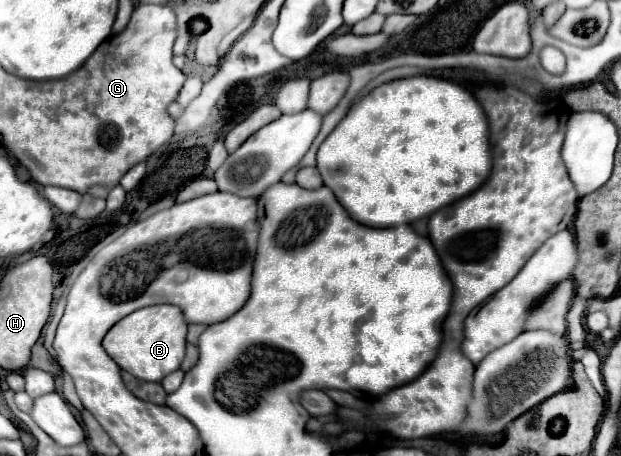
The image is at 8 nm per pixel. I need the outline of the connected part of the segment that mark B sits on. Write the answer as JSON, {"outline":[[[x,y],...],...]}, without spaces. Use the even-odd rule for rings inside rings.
{"outline":[[[154,305],[130,313],[120,319],[104,337],[102,347],[118,363],[120,369],[142,381],[162,381],[168,373],[176,371],[184,359],[186,347],[186,321],[174,305]]]}

